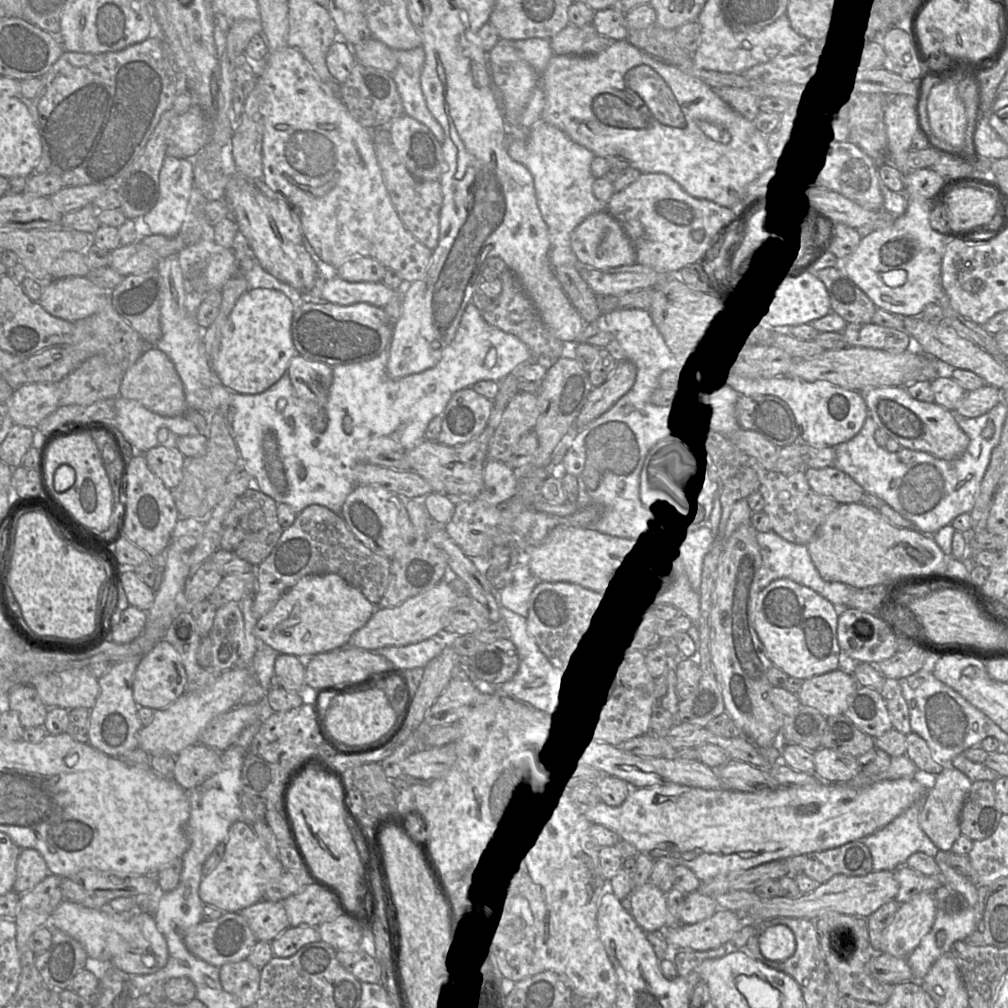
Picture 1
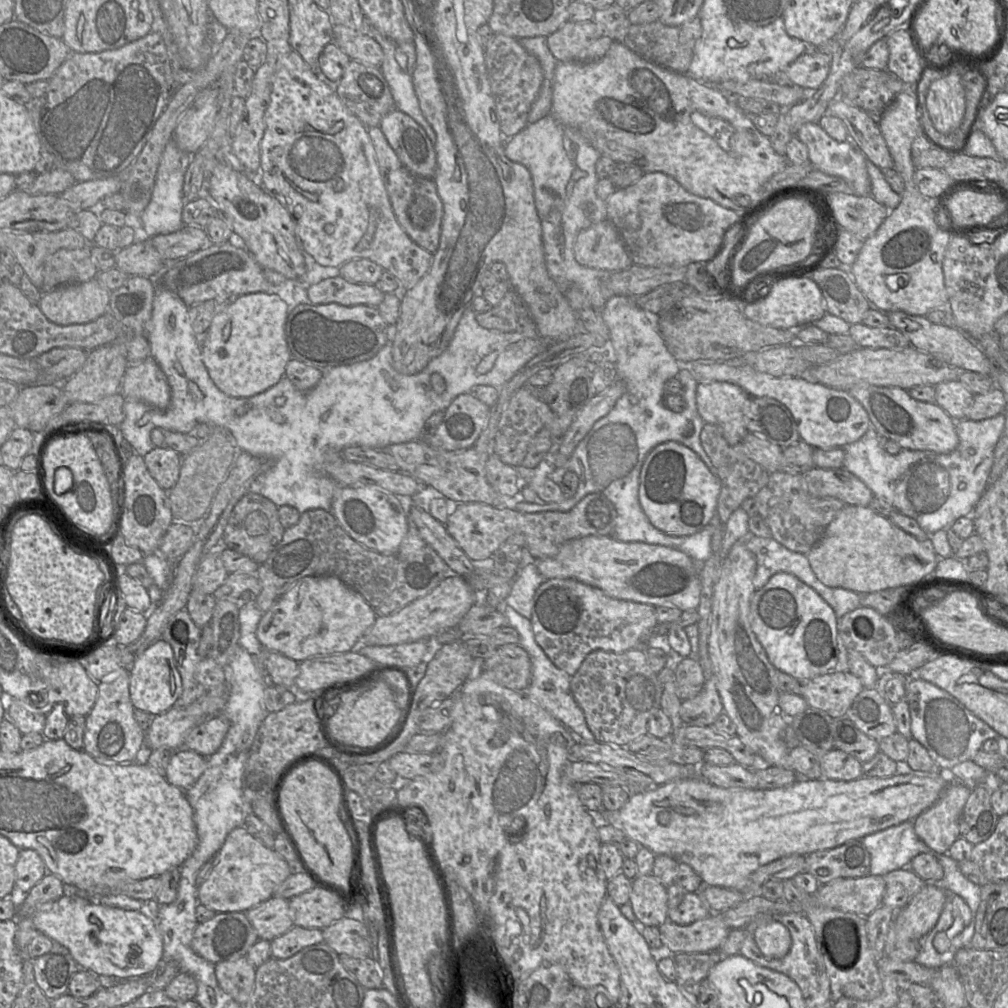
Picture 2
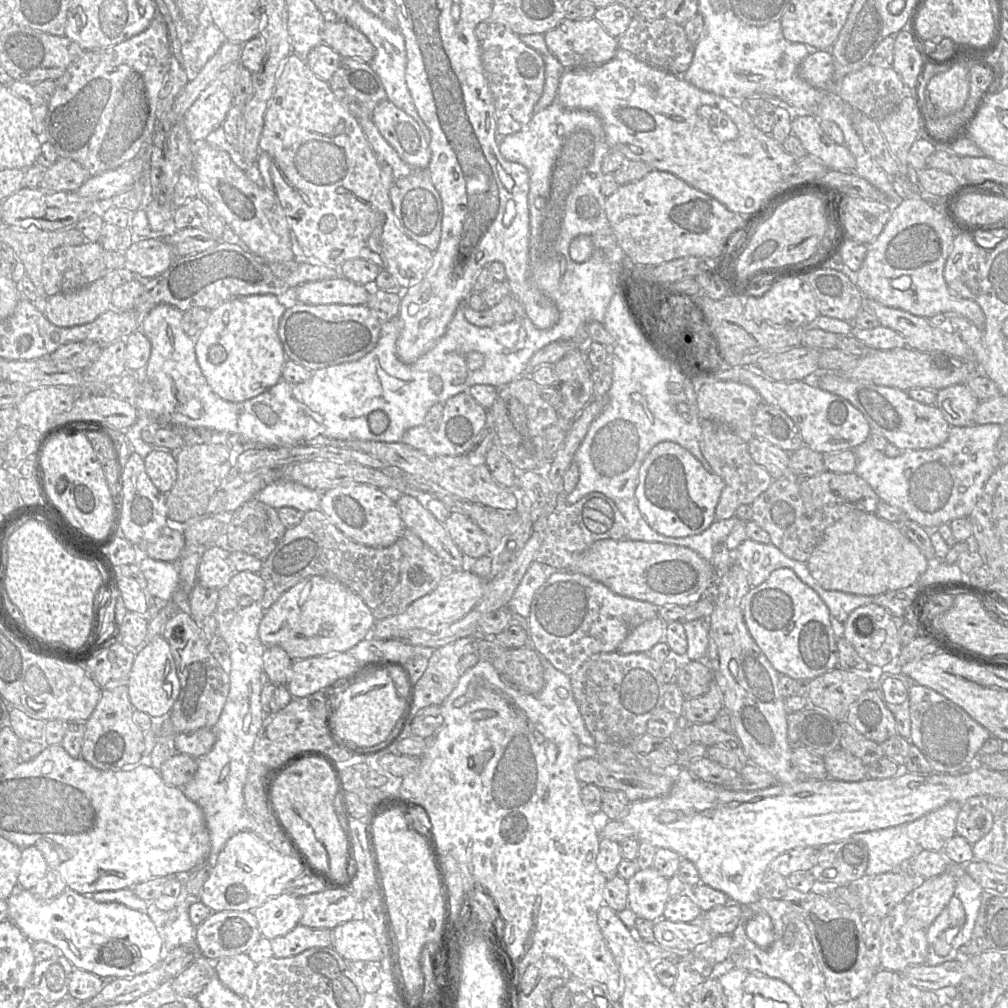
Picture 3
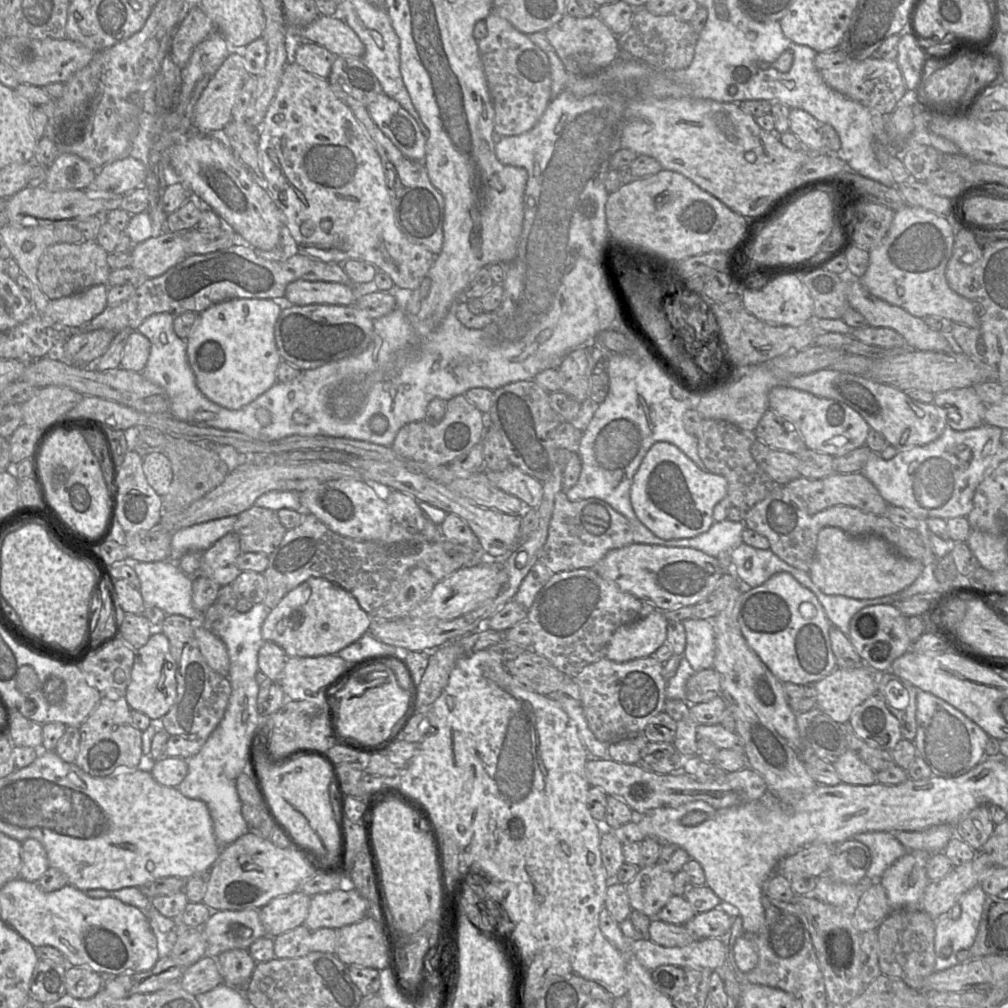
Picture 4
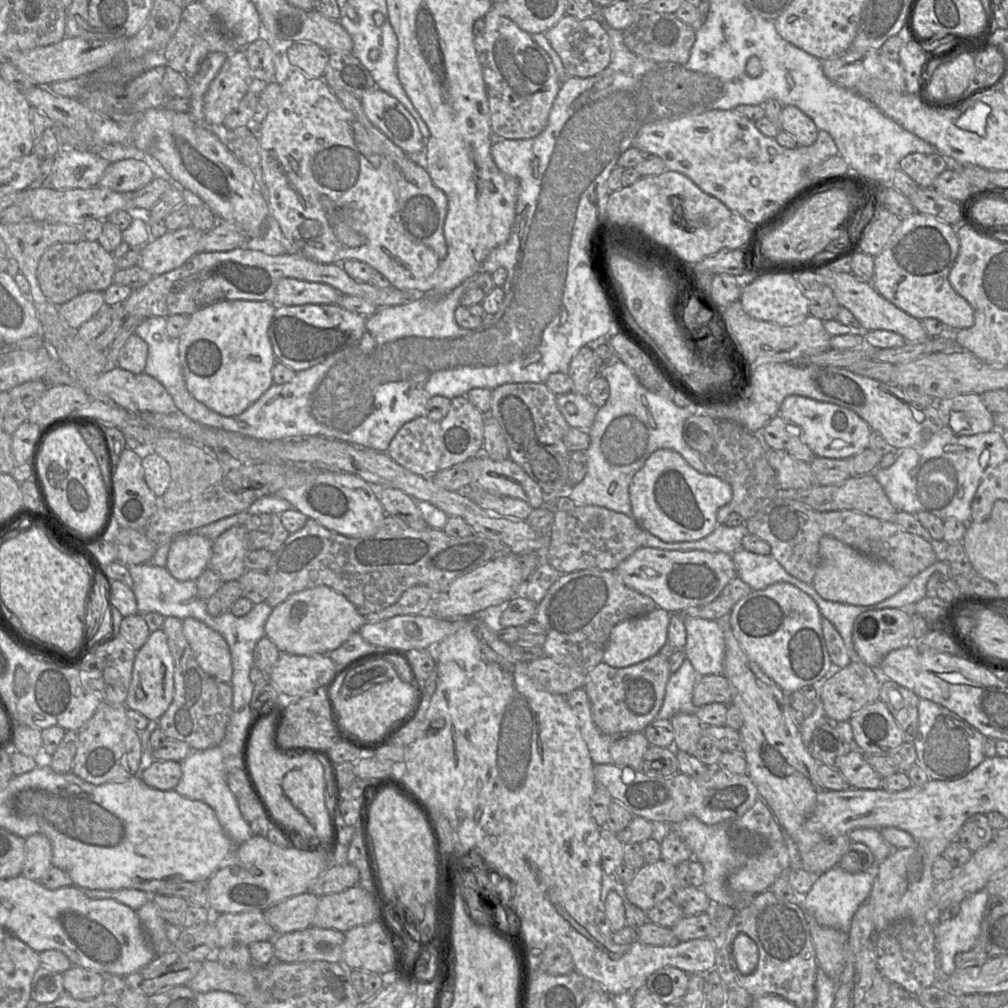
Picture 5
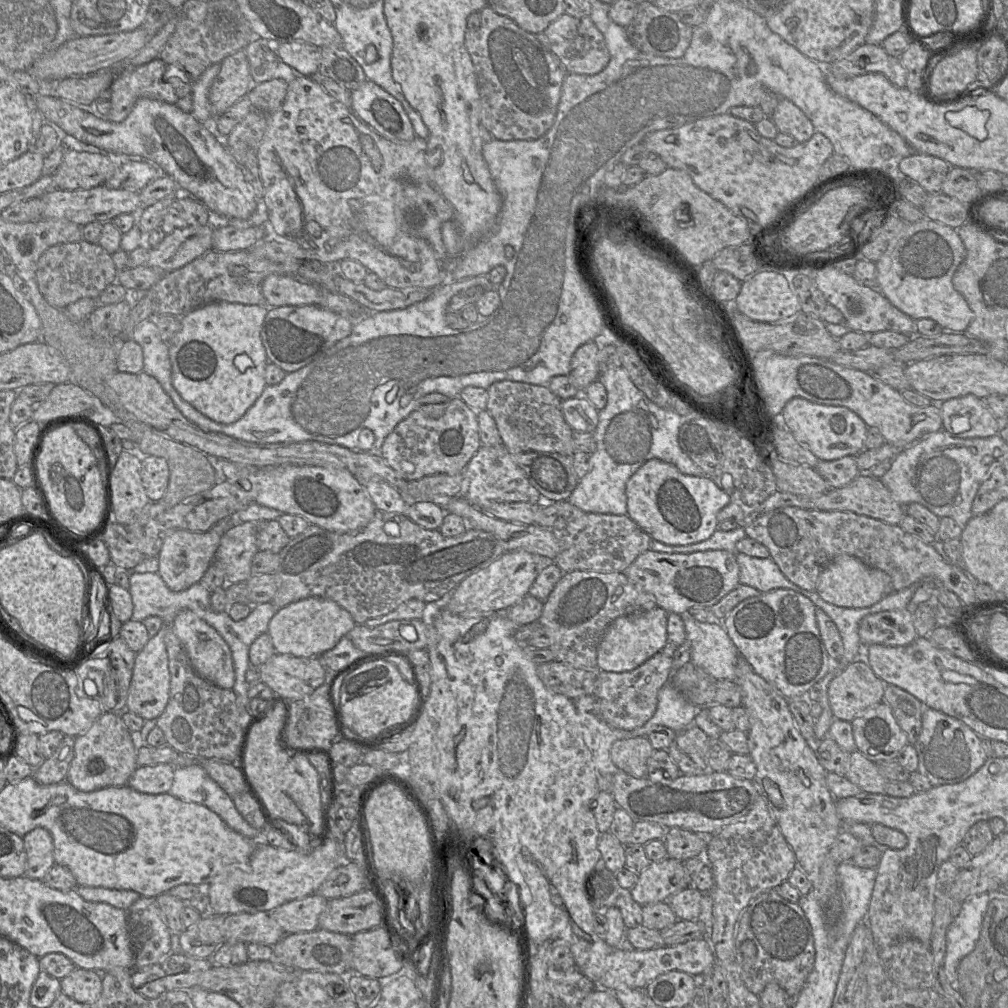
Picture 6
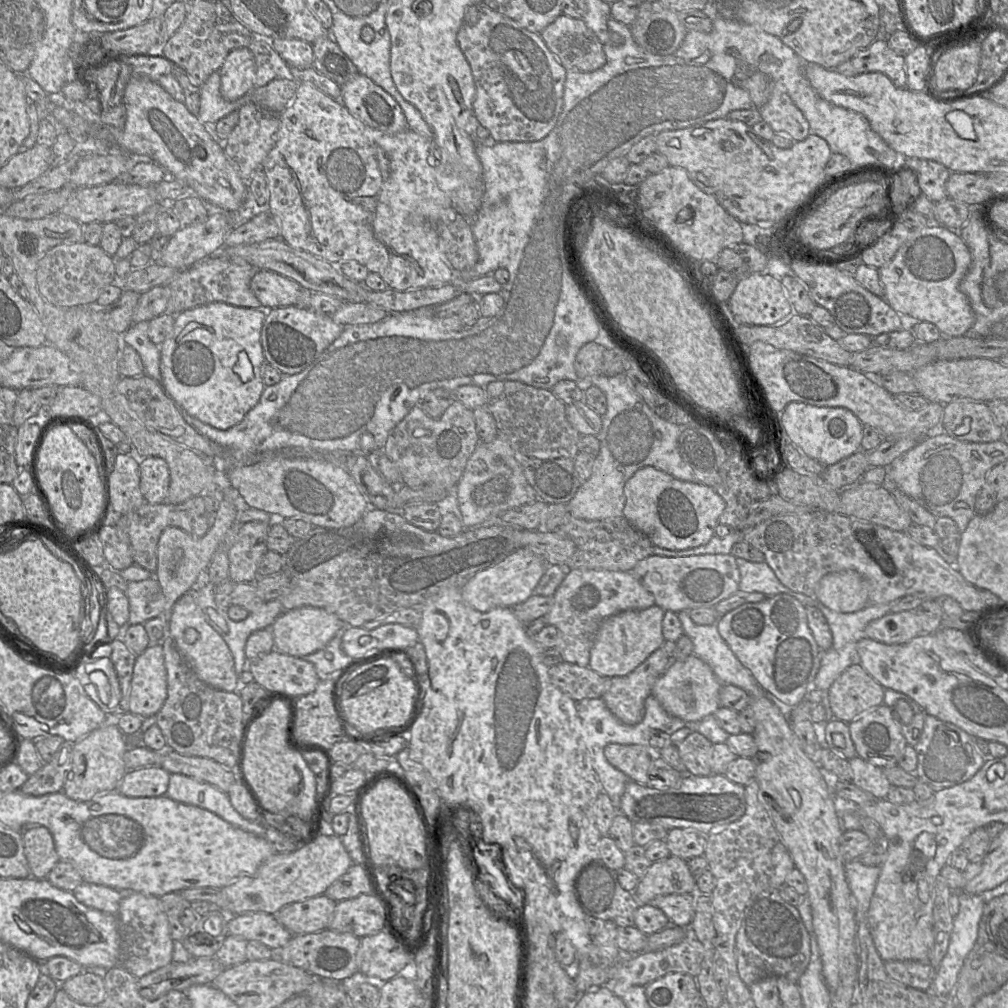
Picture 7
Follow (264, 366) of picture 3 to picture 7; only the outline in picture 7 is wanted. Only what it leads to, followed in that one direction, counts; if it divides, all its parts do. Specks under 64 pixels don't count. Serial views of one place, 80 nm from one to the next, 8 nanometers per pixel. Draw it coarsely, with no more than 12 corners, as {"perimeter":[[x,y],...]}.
{"perimeter":[[266,312],[175,316],[162,386],[219,430],[259,402]]}

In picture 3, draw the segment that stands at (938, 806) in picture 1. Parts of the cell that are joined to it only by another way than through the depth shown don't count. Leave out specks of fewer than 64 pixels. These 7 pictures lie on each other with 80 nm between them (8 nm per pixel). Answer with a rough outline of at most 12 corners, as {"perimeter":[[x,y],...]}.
{"perimeter":[[962,804],[905,825],[923,850],[941,852],[956,835]]}

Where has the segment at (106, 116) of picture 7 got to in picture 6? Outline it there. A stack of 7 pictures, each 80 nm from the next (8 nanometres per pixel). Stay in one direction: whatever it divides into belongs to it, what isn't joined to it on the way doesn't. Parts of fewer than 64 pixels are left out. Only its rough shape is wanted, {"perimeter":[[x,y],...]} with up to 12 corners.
{"perimeter":[[161,58],[121,65],[109,89],[109,121],[124,121],[140,98],[179,100]]}

